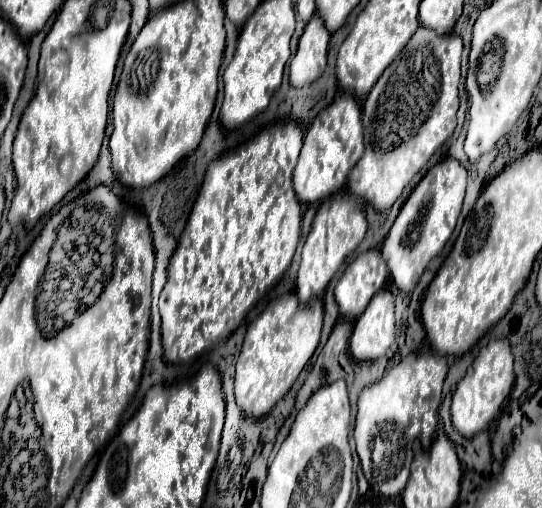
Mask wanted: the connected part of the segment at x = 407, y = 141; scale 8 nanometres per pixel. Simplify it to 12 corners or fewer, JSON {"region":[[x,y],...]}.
{"region":[[418,27],[364,103],[348,189],[388,211],[458,111],[458,35]]}

